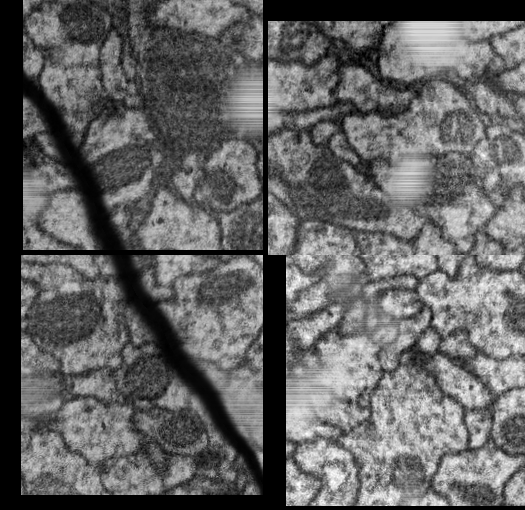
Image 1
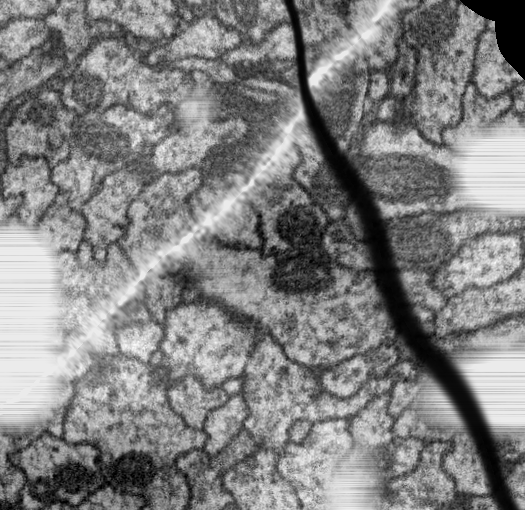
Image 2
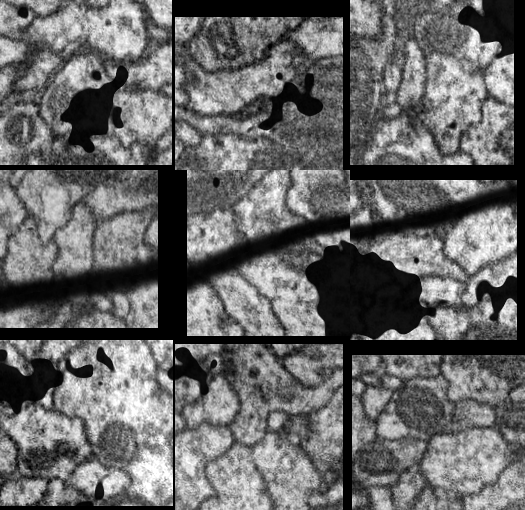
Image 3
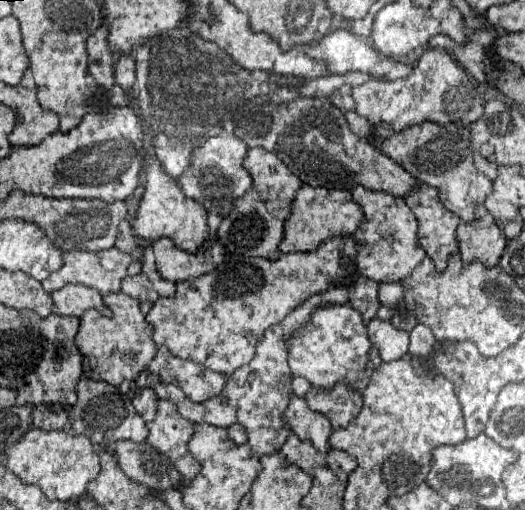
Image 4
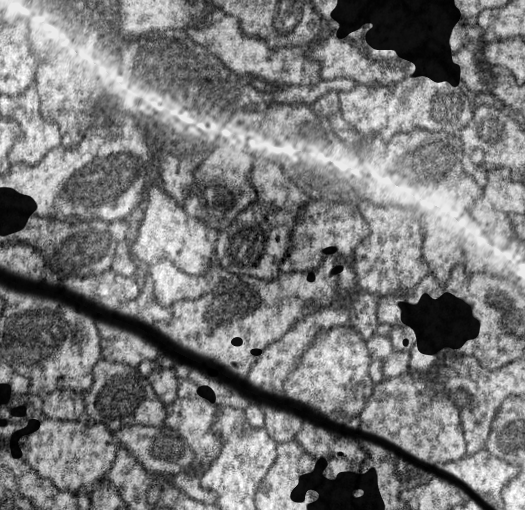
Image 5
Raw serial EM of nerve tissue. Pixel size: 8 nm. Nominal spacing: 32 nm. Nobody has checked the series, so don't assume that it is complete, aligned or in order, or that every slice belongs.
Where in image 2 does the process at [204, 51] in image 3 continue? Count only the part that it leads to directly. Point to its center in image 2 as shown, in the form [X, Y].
[254, 0]

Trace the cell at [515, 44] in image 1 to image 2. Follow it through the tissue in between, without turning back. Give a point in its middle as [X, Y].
[17, 0]

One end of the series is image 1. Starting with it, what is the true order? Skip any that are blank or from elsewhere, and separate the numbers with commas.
1, 3, 5, 4, 2

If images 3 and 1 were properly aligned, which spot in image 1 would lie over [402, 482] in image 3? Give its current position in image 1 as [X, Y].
[163, 453]

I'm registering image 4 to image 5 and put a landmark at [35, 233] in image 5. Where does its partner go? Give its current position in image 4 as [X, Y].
[39, 209]

